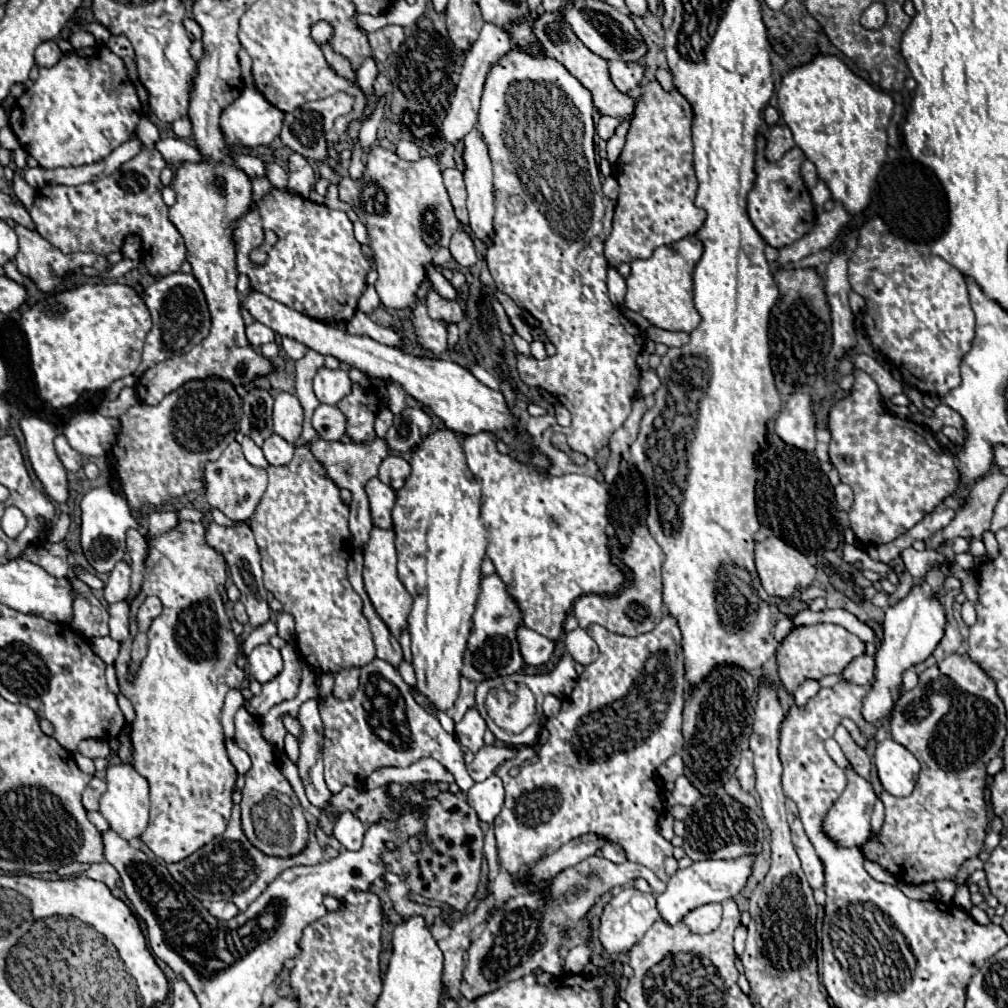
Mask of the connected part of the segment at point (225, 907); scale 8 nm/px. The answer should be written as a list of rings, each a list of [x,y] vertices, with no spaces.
[[[213,902],[209,906],[209,912],[219,918],[219,920],[231,920],[237,916],[237,906],[233,906],[233,902]]]

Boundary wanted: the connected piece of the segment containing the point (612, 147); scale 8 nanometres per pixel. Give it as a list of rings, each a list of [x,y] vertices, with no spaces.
[[[621,122],[621,126],[615,130],[613,138],[607,140],[607,160],[611,164],[617,162],[623,146],[625,146],[625,138],[627,138],[627,130],[629,130],[629,124],[627,122]]]

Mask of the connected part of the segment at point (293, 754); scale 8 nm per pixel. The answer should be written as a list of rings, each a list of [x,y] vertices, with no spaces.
[[[287,732],[287,736],[285,736],[285,752],[287,752],[287,756],[289,756],[293,762],[297,762],[297,758],[299,758],[299,742],[297,742],[297,738],[293,738],[293,734],[289,734],[289,732]]]

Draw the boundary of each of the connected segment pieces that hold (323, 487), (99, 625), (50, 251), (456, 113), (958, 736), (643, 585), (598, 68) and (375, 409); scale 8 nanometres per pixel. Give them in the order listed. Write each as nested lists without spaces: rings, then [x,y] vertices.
[[[309,444],[295,446],[295,456],[285,466],[269,466],[269,484],[257,510],[247,520],[261,552],[265,588],[283,604],[283,612],[295,620],[297,650],[303,660],[321,674],[337,674],[343,668],[361,668],[375,658],[375,646],[369,622],[363,616],[363,600],[351,588],[347,578],[347,560],[351,558],[351,532],[347,528],[349,508],[339,496],[339,486],[333,486],[321,470],[321,462],[313,458]]]
[[[71,576],[71,582],[73,582],[73,594],[75,594],[75,604],[73,604],[75,618],[71,624],[73,630],[81,632],[87,640],[97,636],[107,636],[109,634],[107,608],[93,596],[87,584],[83,584],[75,576]]]
[[[17,226],[15,232],[17,232],[17,236],[19,236],[19,252],[17,252],[17,256],[15,256],[17,270],[19,270],[23,276],[31,278],[33,284],[35,284],[41,292],[53,292],[55,288],[61,286],[61,282],[63,282],[69,274],[73,274],[75,270],[79,270],[79,268],[83,268],[83,266],[93,266],[93,268],[97,268],[99,272],[105,272],[107,268],[111,268],[111,264],[107,262],[105,256],[93,254],[93,252],[89,252],[89,254],[83,254],[83,252],[63,254],[63,252],[57,250],[51,242],[47,242],[45,238],[41,238],[35,230],[29,230],[29,228],[25,228],[25,226]]]
[[[485,24],[479,40],[473,44],[473,48],[465,54],[465,62],[463,62],[463,72],[459,76],[459,84],[457,84],[457,92],[455,98],[451,100],[451,106],[447,110],[447,116],[441,124],[441,132],[445,142],[455,144],[459,142],[465,134],[469,134],[469,130],[473,130],[477,126],[477,112],[479,112],[479,100],[481,100],[481,92],[483,92],[483,84],[485,78],[489,74],[489,66],[493,66],[493,62],[497,62],[497,58],[505,56],[511,50],[511,40],[509,34],[503,28],[497,28],[493,24]]]
[[[967,654],[947,656],[943,662],[921,672],[919,684],[913,690],[901,692],[891,712],[891,736],[919,760],[921,774],[913,794],[907,798],[881,792],[879,800],[885,804],[885,824],[861,848],[863,856],[879,862],[897,880],[907,884],[951,880],[967,858],[975,858],[983,850],[987,836],[983,798],[987,764],[1001,752],[1005,740],[1005,706],[995,690],[995,682]]]
[[[637,526],[631,536],[629,548],[623,552],[621,562],[625,570],[629,570],[629,584],[619,590],[617,596],[599,596],[599,594],[585,594],[577,598],[573,604],[573,616],[577,618],[579,626],[585,630],[589,624],[599,624],[609,632],[623,634],[623,636],[639,636],[657,626],[663,618],[663,604],[661,604],[661,564],[663,552],[649,534],[647,528]]]
[[[541,12],[535,24],[535,34],[541,40],[545,52],[549,56],[553,56],[557,62],[561,62],[593,96],[593,104],[601,114],[607,116],[615,116],[615,118],[623,118],[623,120],[631,120],[635,114],[635,100],[627,94],[621,94],[611,78],[609,78],[609,62],[597,54],[593,54],[569,28],[569,24],[563,20],[561,12]]]
[[[353,382],[353,388],[351,388],[351,394],[347,394],[341,402],[335,404],[347,418],[347,436],[353,440],[353,442],[371,442],[375,438],[375,430],[373,430],[373,422],[379,414],[379,408],[381,408],[381,398],[377,396],[375,390],[371,388],[361,388],[359,384]]]

